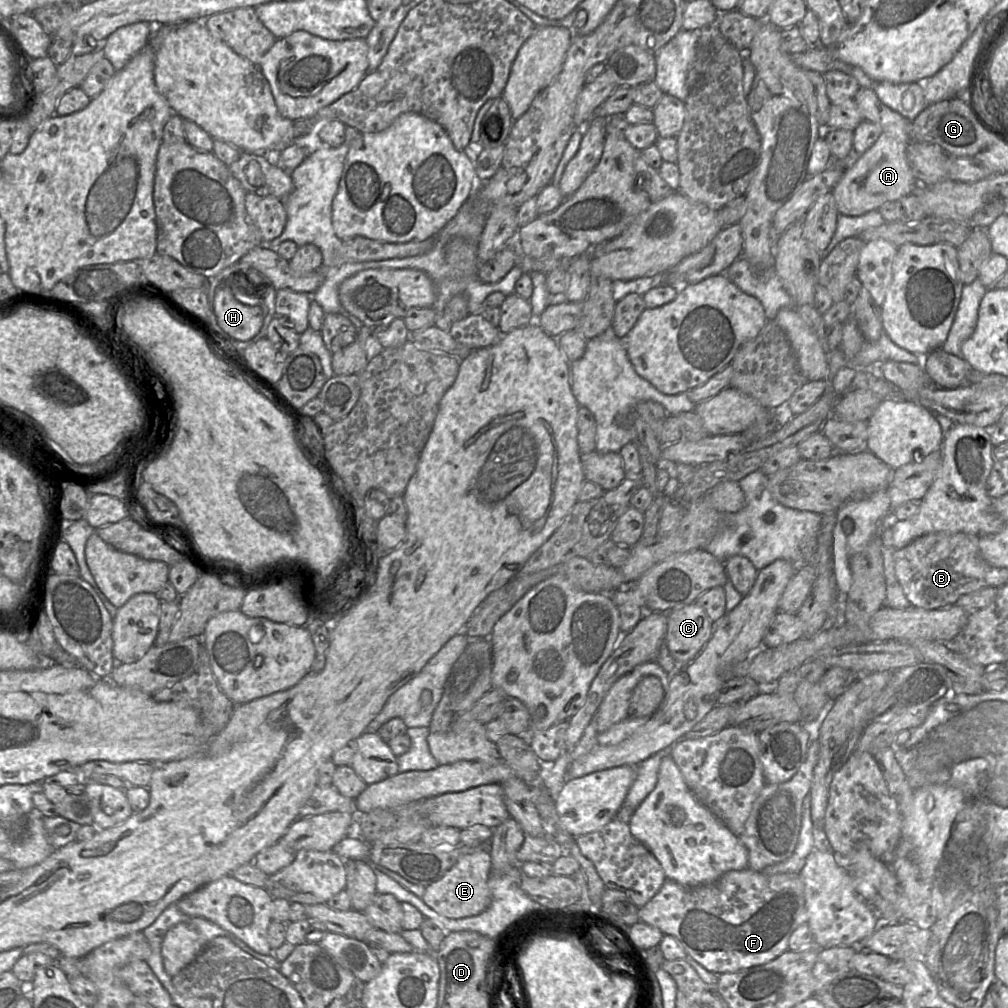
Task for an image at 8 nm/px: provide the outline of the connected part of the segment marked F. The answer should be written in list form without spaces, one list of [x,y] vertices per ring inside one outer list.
[[[750,868],[730,870],[717,880],[697,886],[681,885],[666,879],[656,895],[639,908],[641,922],[675,937],[686,955],[717,975],[767,963],[788,950],[792,932],[807,922],[805,889],[799,873],[767,875]]]

